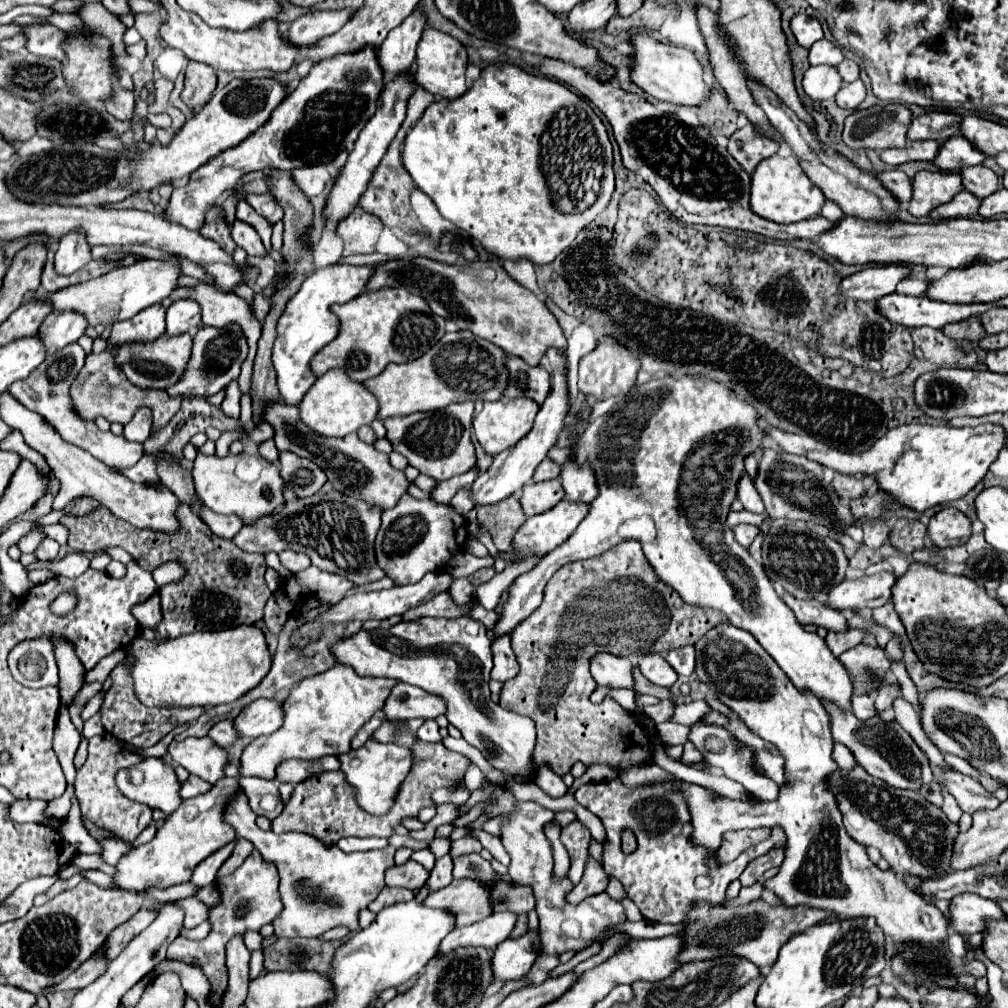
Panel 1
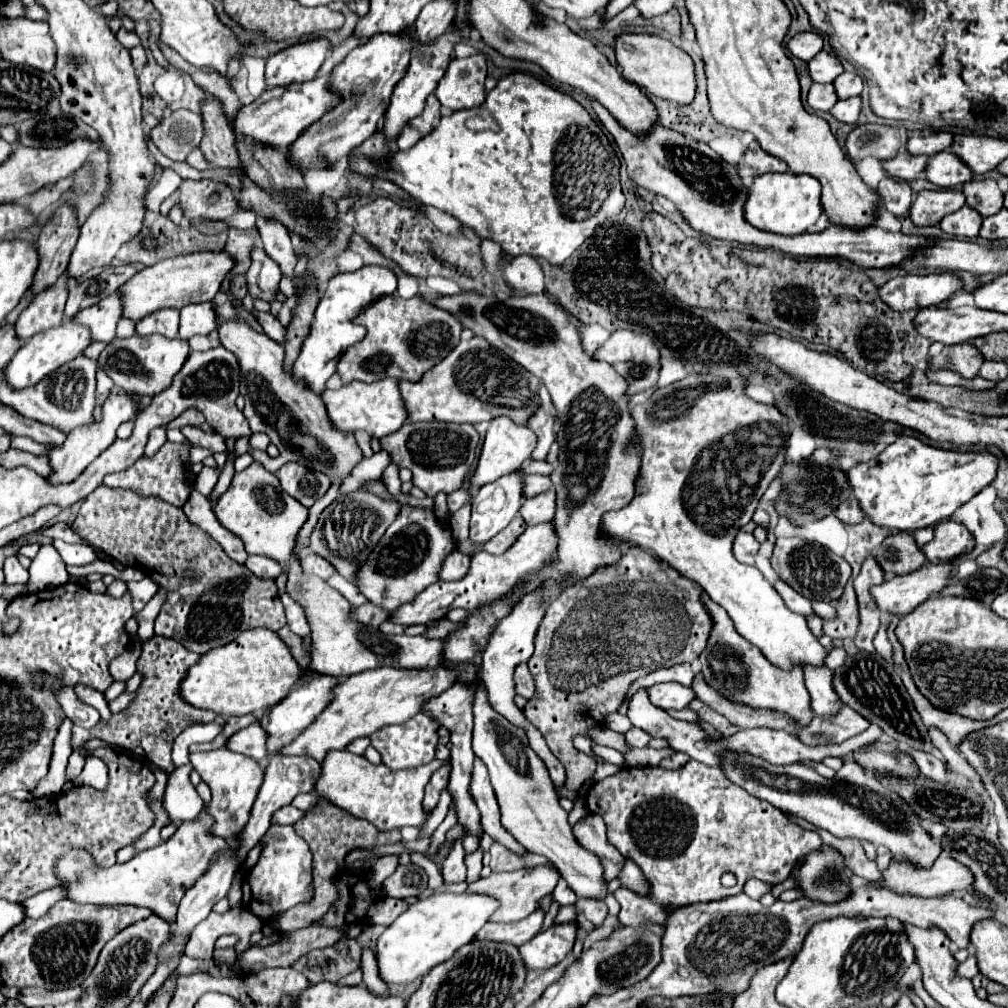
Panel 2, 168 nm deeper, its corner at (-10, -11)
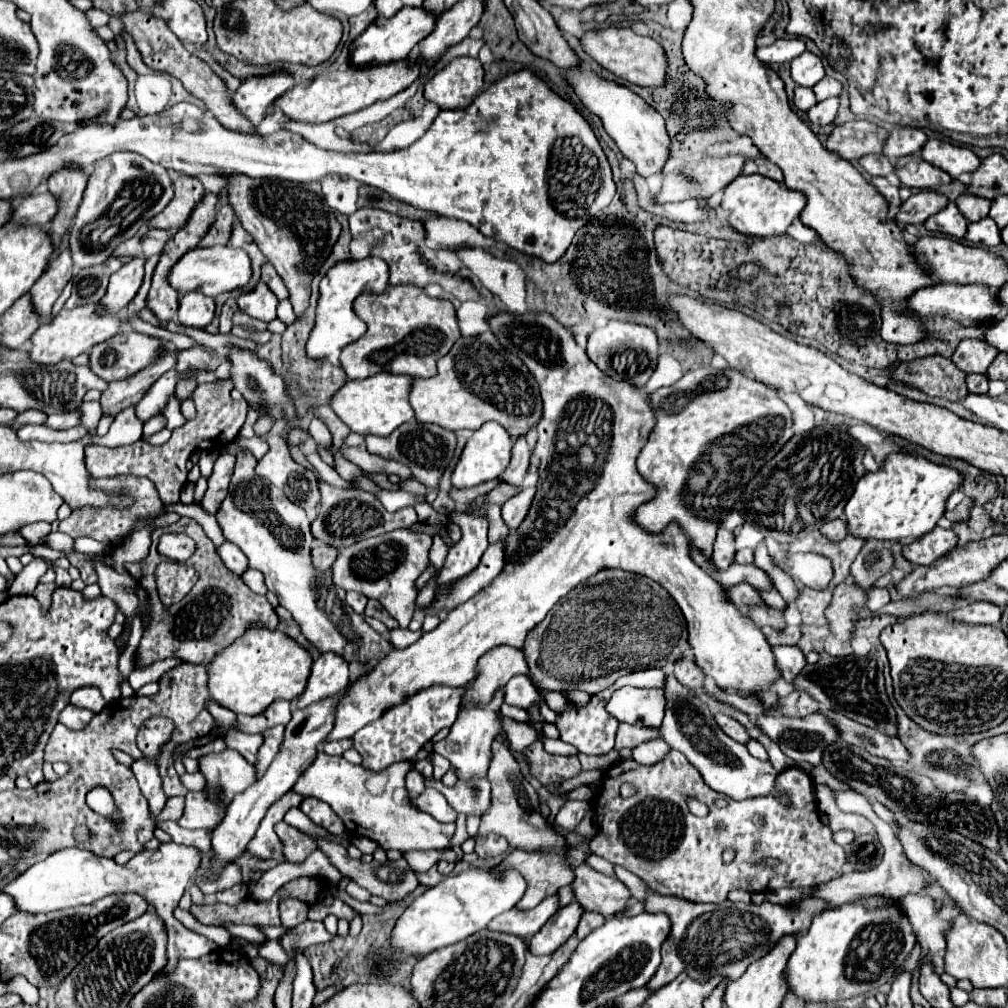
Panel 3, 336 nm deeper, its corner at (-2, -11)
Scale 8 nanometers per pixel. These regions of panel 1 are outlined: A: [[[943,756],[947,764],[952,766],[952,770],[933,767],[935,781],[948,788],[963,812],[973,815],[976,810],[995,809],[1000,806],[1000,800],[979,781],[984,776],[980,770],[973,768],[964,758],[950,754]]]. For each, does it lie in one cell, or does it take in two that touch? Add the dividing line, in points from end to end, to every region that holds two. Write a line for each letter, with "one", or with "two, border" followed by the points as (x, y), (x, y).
A: two, border (952, 770), (954, 769), (978, 780)

